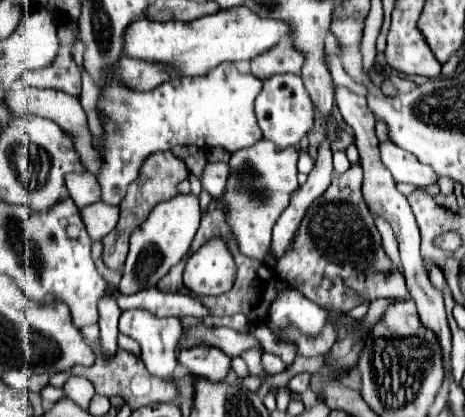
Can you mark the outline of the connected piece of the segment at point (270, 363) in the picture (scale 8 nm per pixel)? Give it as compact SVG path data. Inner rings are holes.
M263 351L263 357L261 357L261 365L263 365L263 369L265 369L269 375L281 373L281 371L285 369L285 363L283 363L279 357L275 357L275 355L271 355L271 353L265 353L265 351Z

